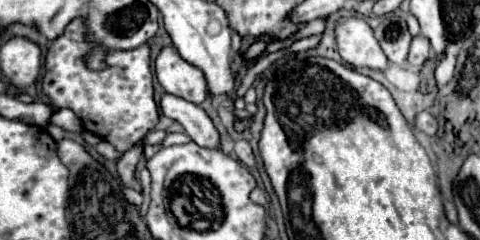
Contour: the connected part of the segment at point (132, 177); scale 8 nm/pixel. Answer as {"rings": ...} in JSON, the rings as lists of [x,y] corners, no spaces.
{"rings":[[[134,145],[134,147],[132,147],[130,151],[126,151],[126,153],[118,159],[118,163],[116,163],[116,169],[118,169],[118,175],[120,175],[122,183],[124,183],[126,187],[136,189],[136,191],[140,191],[140,183],[138,183],[138,179],[136,179],[136,163],[138,163],[140,155],[142,155],[140,145]]]}

